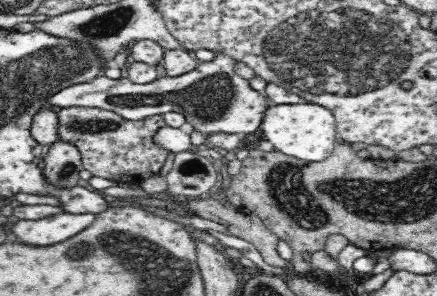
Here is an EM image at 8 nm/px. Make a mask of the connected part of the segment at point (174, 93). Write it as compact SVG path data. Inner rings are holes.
M216 53L212 60L203 62L196 69L178 77L167 75L151 81L137 84L128 78L109 79L100 75L91 81L78 83L63 89L50 97L49 105L60 107L95 107L111 111L126 119L140 121L145 117L175 111L185 115L186 121L194 128L209 134L224 132L244 135L254 133L264 117L270 102L267 97L250 88L234 69L237 61L224 53Z

